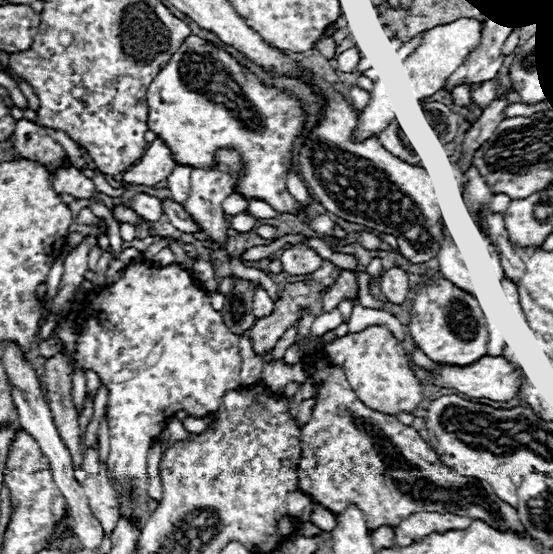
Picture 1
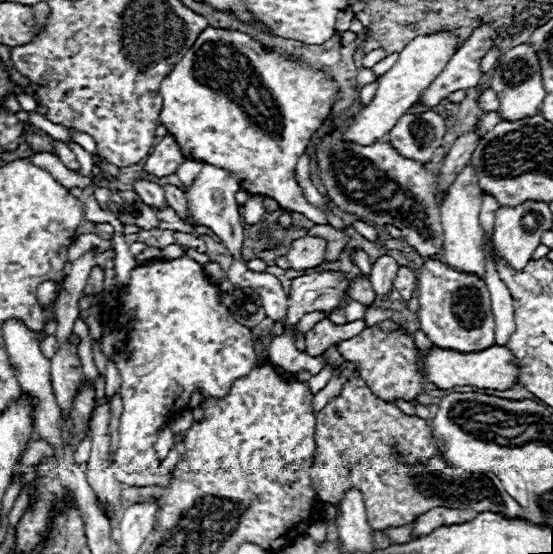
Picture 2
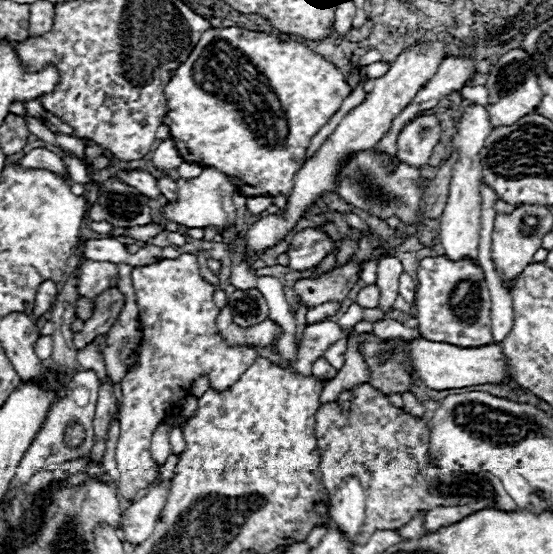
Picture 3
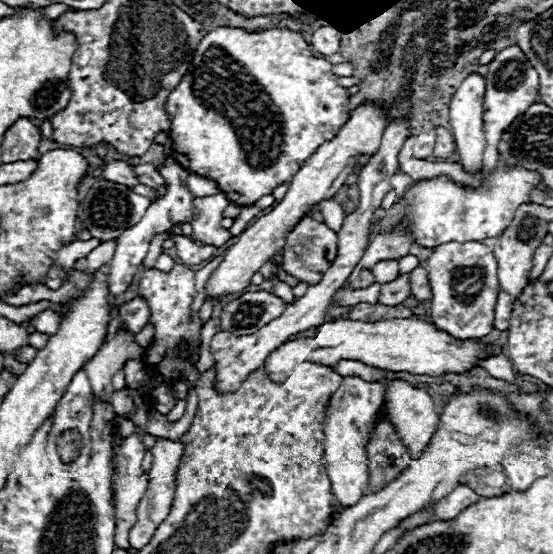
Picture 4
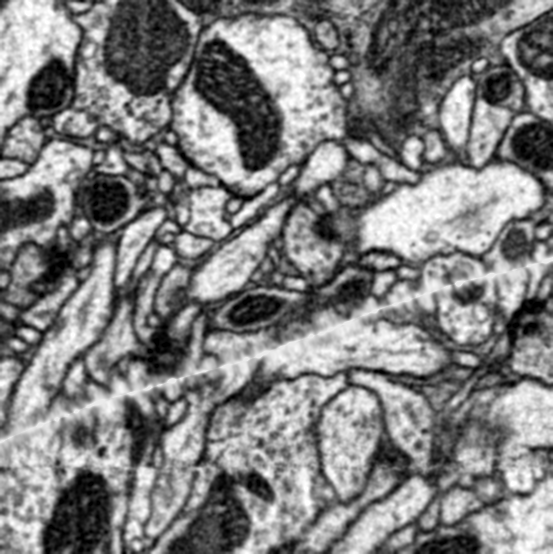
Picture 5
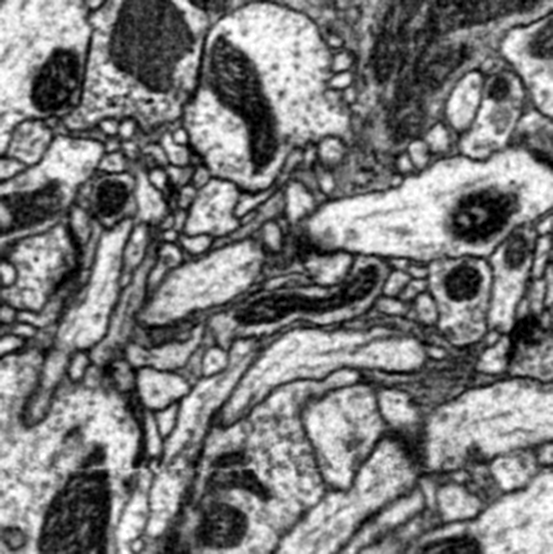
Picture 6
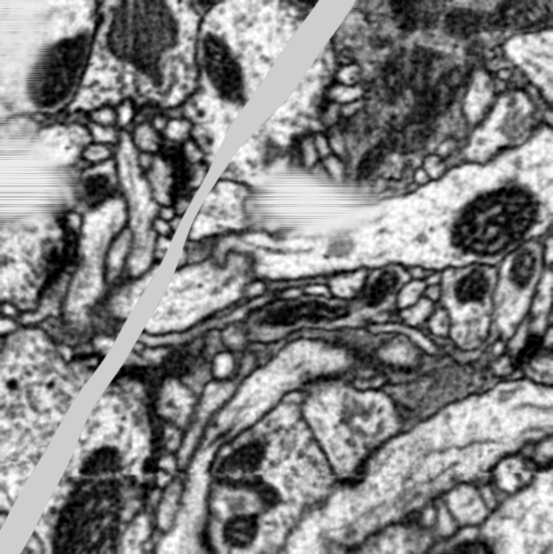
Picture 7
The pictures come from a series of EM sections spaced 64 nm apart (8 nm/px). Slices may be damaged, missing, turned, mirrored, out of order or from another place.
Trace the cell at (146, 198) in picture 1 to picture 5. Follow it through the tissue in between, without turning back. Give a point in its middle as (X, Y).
(115, 165)

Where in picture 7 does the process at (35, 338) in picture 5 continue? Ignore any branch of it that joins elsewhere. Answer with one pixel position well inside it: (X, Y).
(2, 327)

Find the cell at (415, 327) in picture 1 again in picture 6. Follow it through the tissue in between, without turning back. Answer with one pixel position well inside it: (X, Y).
(461, 287)

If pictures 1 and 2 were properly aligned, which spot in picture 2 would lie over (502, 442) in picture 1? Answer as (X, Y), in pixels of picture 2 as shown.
(511, 436)

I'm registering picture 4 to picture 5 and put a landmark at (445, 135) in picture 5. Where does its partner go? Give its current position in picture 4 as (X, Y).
(455, 125)

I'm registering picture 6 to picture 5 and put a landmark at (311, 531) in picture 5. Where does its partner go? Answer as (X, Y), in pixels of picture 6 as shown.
(306, 533)

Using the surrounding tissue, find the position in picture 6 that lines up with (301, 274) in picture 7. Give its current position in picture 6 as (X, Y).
(292, 267)

